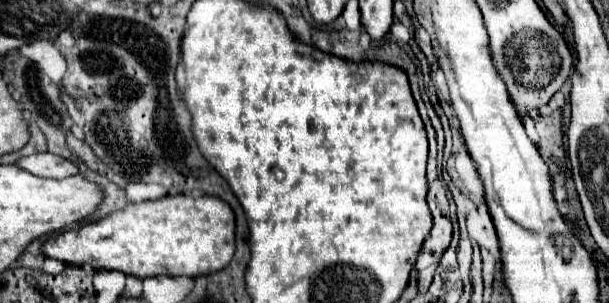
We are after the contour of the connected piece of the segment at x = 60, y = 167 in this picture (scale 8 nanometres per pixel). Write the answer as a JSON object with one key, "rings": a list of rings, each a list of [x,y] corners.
{"rings":[[[51,152],[23,156],[17,160],[17,166],[41,178],[67,178],[67,176],[77,174],[77,166],[73,162],[61,156],[55,156]]]}

